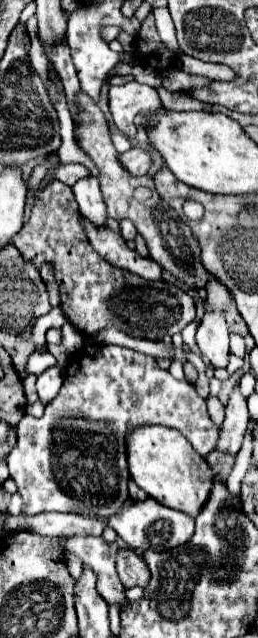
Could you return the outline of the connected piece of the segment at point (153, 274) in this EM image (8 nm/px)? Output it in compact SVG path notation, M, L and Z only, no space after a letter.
M84 219L84 227L90 239L90 245L112 265L118 265L120 269L126 269L134 275L140 275L144 279L150 281L158 281L162 279L162 267L158 267L158 263L154 263L152 257L140 257L136 251L126 247L126 241L122 239L122 235L110 231L108 227L104 227L102 231L90 227L90 223L86 223Z

